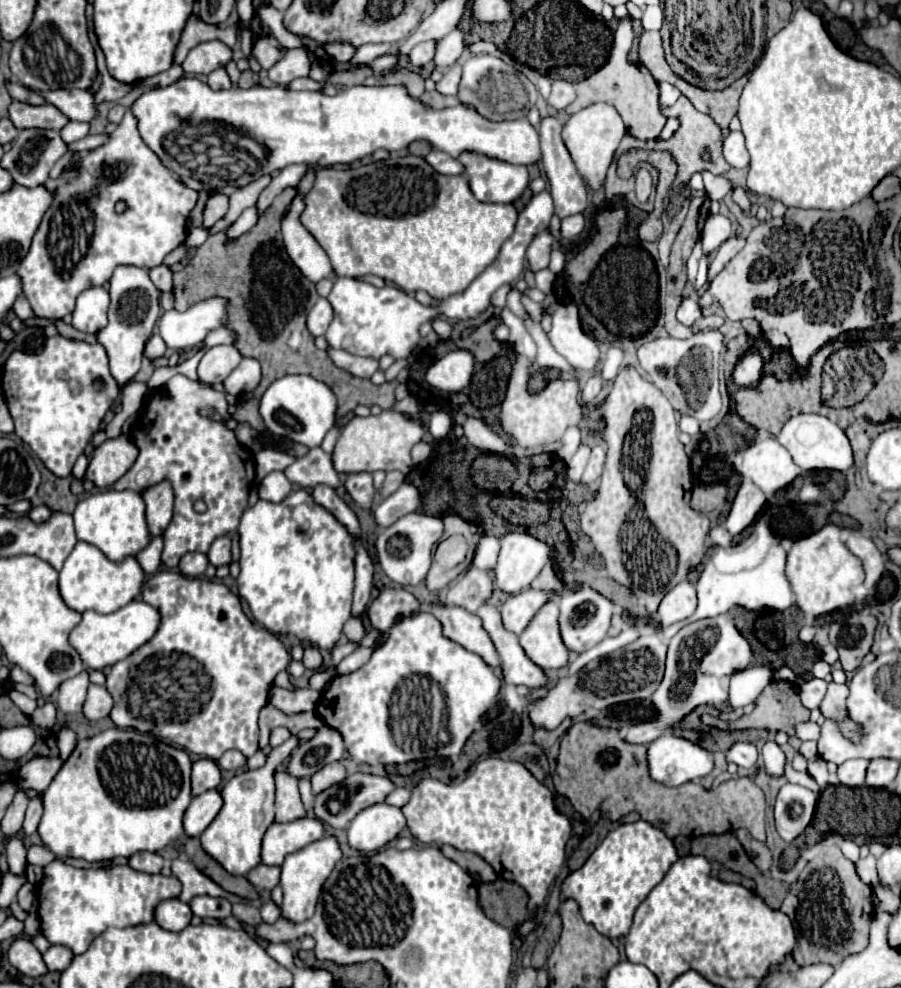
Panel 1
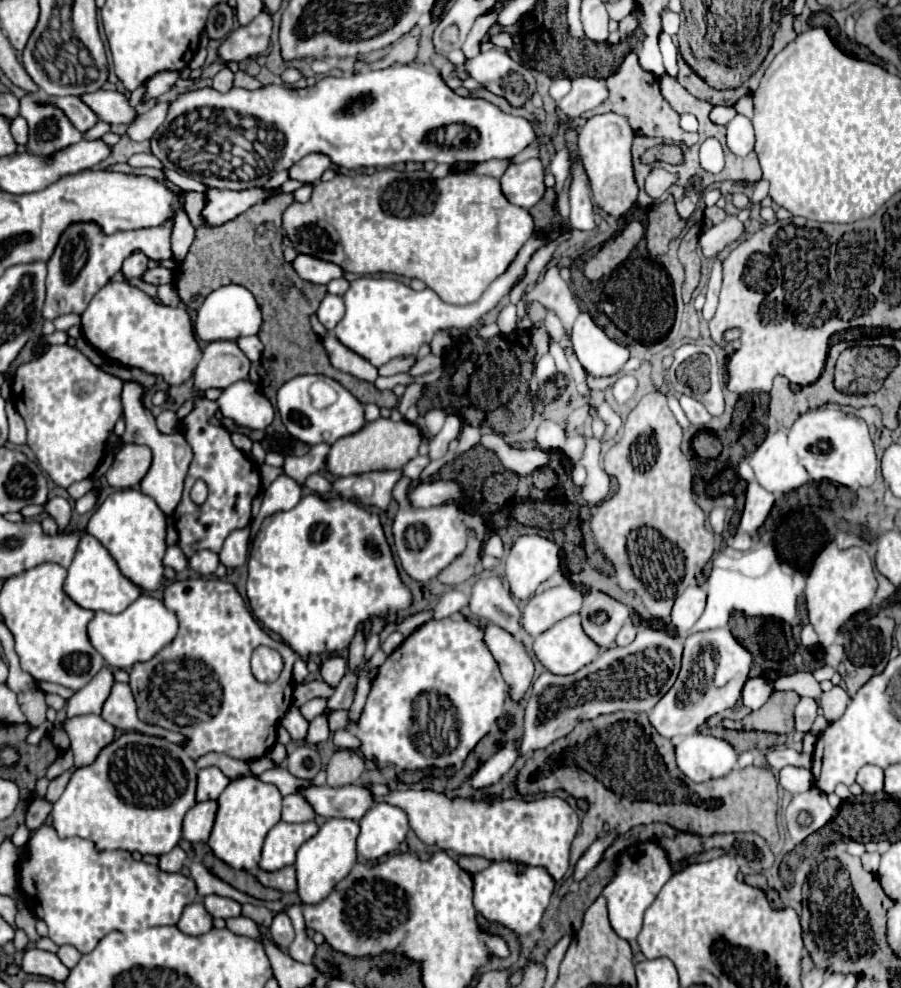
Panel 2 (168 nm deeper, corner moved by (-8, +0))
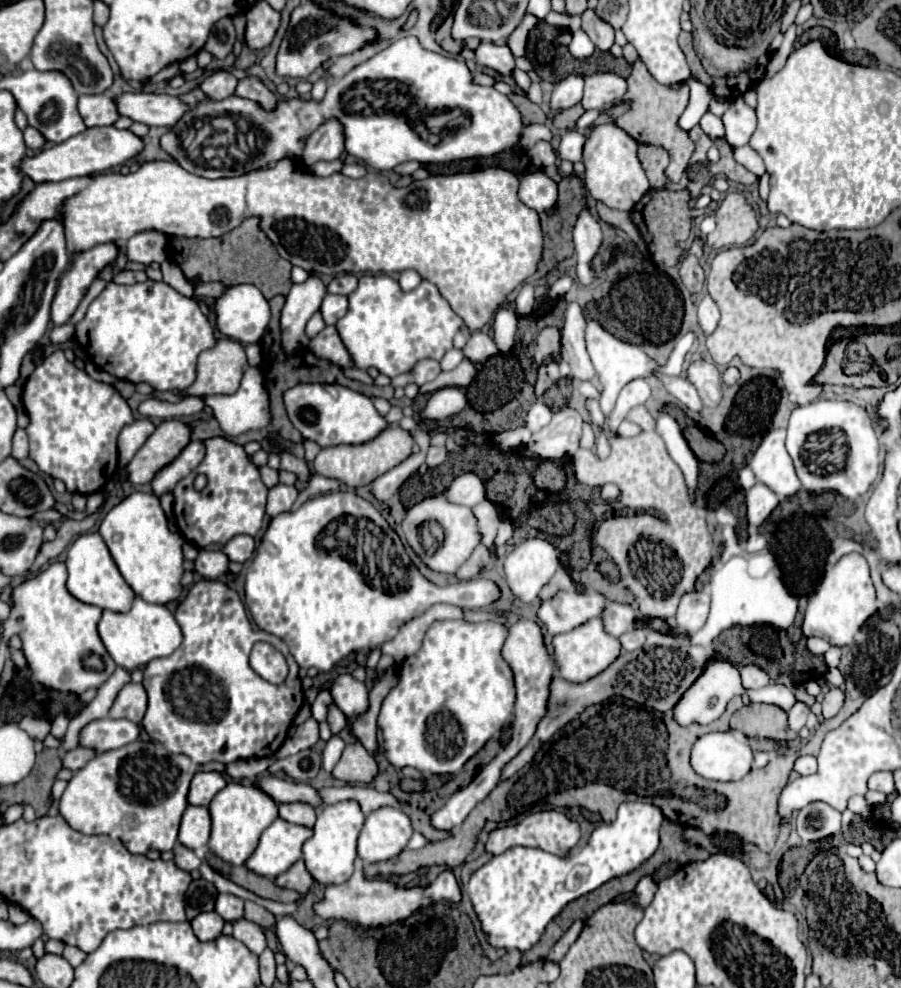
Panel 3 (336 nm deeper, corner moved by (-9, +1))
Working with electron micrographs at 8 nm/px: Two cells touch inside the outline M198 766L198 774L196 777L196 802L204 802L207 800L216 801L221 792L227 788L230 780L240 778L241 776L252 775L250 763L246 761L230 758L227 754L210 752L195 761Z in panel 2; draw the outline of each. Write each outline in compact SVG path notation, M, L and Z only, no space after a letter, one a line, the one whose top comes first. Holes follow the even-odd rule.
M210 752L210 754L205 754L205 756L198 758L195 763L198 769L216 766L230 780L240 778L241 776L252 775L250 763L230 758L230 756L223 753Z
M216 766L198 769L196 777L196 802L216 801L221 792L227 788L229 782L230 778L227 778Z

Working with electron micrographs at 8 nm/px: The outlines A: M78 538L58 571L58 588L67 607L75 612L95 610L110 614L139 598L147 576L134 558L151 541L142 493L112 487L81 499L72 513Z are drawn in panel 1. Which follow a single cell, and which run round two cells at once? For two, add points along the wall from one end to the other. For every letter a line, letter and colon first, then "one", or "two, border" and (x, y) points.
A: two, border (78, 541), (82, 540), (94, 545), (113, 561), (119, 561), (129, 555), (133, 556)

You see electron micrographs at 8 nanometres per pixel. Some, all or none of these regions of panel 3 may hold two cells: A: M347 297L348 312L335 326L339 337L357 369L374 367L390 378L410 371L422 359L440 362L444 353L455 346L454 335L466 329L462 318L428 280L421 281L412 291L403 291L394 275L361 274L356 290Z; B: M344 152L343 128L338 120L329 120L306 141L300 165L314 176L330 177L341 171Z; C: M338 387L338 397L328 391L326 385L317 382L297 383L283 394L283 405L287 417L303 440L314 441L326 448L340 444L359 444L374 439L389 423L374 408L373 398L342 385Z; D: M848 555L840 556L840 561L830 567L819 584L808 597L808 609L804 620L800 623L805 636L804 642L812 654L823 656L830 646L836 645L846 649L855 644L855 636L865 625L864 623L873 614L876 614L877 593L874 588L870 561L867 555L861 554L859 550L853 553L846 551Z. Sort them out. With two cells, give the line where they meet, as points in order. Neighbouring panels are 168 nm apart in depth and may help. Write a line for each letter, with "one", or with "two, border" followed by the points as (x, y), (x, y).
A: one
B: two, border (341, 158), (338, 157), (331, 161), (318, 160), (306, 169)
C: one
D: two, border (805, 638), (810, 635), (820, 636), (830, 645)

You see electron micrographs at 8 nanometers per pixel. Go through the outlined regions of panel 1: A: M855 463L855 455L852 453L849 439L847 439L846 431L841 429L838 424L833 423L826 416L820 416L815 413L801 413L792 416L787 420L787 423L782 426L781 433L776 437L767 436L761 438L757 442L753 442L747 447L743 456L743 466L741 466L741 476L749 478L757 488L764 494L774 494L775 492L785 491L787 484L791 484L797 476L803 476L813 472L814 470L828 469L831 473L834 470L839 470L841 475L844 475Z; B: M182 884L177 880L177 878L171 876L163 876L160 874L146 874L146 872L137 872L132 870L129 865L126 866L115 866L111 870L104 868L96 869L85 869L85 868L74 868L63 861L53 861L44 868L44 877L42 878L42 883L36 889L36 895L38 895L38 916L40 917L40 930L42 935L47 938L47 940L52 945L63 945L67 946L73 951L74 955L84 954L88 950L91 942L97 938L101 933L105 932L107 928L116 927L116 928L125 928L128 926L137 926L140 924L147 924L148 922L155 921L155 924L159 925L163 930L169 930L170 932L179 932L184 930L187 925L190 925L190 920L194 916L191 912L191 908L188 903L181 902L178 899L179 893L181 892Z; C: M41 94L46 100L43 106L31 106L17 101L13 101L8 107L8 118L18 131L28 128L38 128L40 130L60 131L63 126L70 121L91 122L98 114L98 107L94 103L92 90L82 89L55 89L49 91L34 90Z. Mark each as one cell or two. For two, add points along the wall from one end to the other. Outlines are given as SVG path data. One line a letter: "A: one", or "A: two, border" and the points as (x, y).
A: two, border (776, 436), (776, 439), (788, 451), (792, 461), (803, 474)
B: two, border (177, 898), (168, 897), (162, 900), (152, 912), (154, 920)
C: two, border (46, 103), (54, 105), (70, 120)

